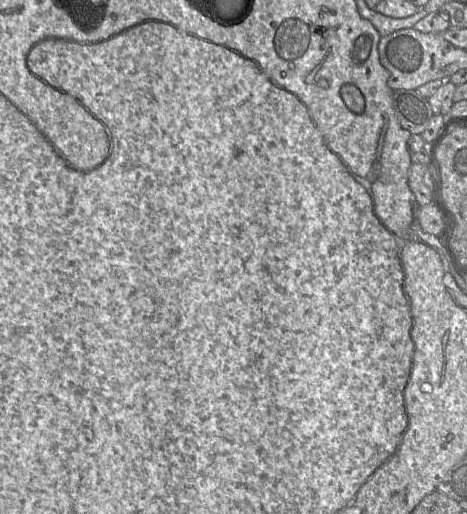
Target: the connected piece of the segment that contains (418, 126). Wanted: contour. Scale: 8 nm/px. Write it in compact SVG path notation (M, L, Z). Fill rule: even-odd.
M397 89L392 92L393 109L398 122L410 134L422 134L434 115L428 99L416 90Z

